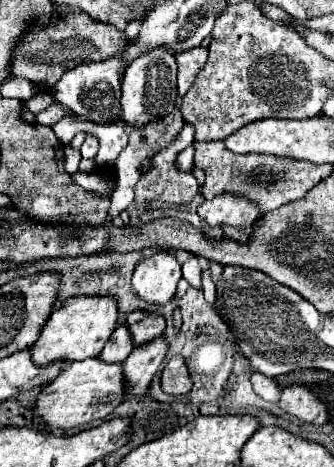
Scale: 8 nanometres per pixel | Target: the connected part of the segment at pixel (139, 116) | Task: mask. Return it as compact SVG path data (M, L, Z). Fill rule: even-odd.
M155 49L151 53L135 59L123 79L123 97L119 119L131 127L145 127L151 121L163 119L177 105L177 63L165 49Z

